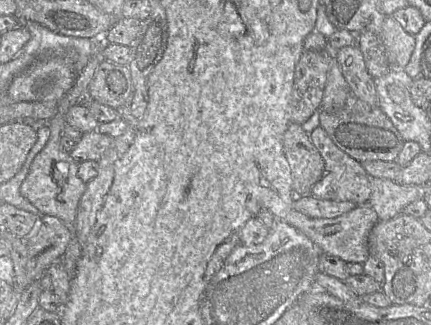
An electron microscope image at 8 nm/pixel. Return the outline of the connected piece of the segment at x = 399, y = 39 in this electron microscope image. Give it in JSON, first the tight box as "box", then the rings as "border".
{"box":[380,16,415,70],"border":[[[387,16],[380,37],[391,70],[405,70],[415,48],[415,35],[406,32],[392,16]]]}

